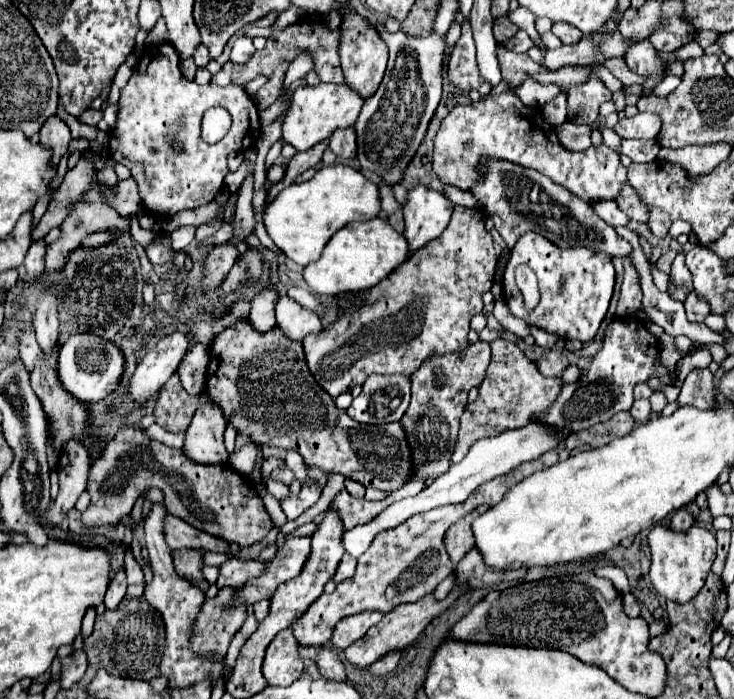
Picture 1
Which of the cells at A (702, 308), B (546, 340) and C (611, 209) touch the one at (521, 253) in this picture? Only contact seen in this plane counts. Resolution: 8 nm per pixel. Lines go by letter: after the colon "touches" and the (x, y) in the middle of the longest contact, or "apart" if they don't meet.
A: apart
B: touches (547, 331)
C: apart

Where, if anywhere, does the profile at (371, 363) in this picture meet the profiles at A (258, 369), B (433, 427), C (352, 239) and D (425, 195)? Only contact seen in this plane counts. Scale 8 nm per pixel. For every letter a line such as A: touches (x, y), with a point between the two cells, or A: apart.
A: touches (312, 373)
B: touches (440, 353)
C: touches (377, 283)
D: touches (438, 236)

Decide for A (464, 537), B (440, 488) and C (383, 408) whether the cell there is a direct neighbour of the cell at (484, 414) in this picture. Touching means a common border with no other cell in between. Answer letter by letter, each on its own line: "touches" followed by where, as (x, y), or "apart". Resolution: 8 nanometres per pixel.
A: apart
B: touches (491, 436)
C: apart

